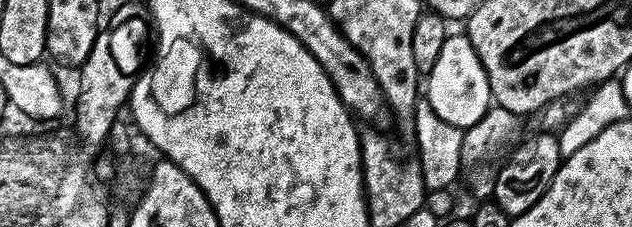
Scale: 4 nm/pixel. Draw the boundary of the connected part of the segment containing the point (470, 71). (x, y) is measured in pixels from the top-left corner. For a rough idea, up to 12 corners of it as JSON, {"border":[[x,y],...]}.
{"border":[[465,34],[448,35],[425,97],[452,126],[484,118],[493,97]]}

